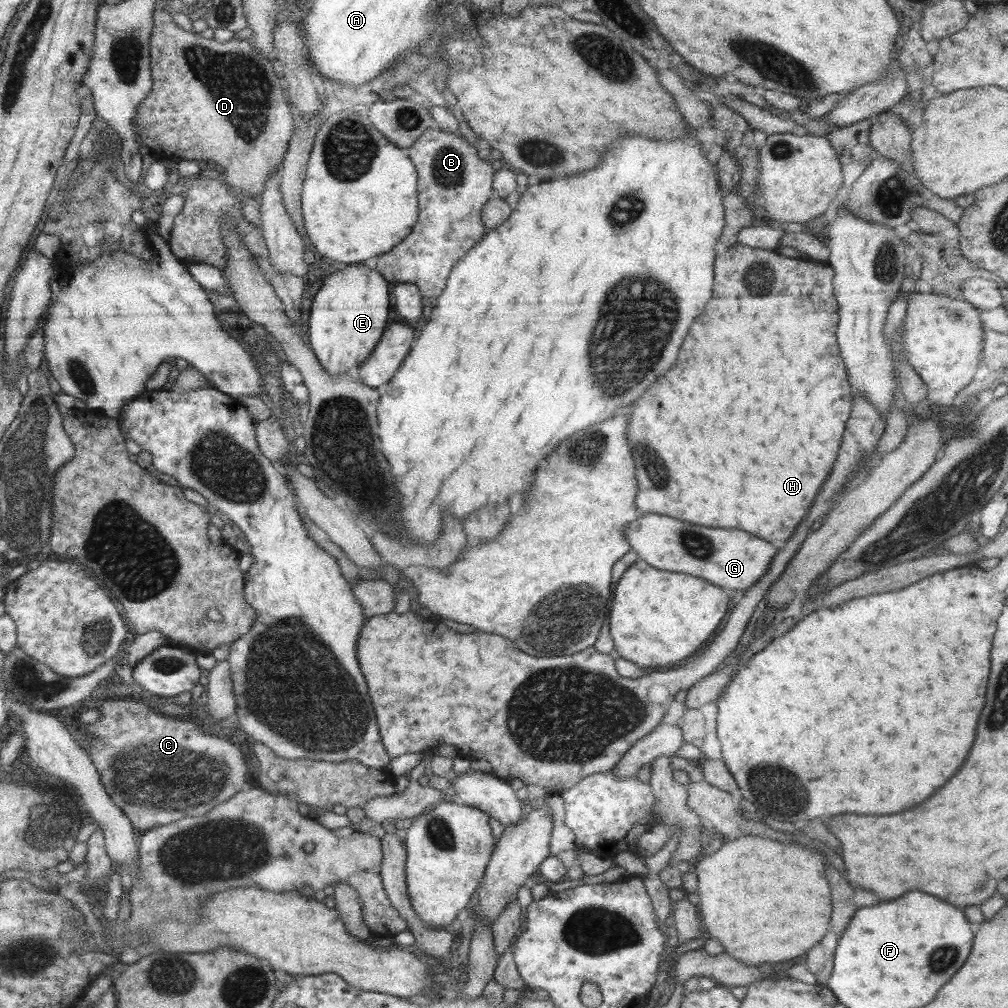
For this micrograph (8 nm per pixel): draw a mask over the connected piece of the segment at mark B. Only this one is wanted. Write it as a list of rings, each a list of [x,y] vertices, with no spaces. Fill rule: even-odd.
[[[436,126],[426,129],[426,131],[420,135],[420,138],[416,140],[414,145],[410,146],[410,148],[403,149],[403,152],[405,155],[408,155],[408,158],[413,162],[418,172],[418,208],[420,208],[420,210],[418,210],[418,222],[416,222],[416,226],[412,228],[412,232],[410,232],[410,234],[408,234],[403,241],[400,241],[400,243],[398,243],[398,245],[396,245],[393,249],[390,249],[390,251],[385,252],[384,254],[380,254],[380,256],[376,258],[375,270],[379,274],[382,274],[388,283],[414,284],[419,289],[422,297],[428,298],[428,300],[433,300],[446,288],[447,279],[452,271],[452,267],[457,264],[458,259],[466,255],[466,253],[468,253],[468,251],[470,251],[470,249],[472,249],[476,243],[480,242],[487,231],[484,223],[482,223],[482,218],[480,218],[480,208],[483,208],[484,204],[488,202],[490,195],[494,191],[493,178],[495,170],[489,159],[483,160],[482,158],[478,157],[478,147],[466,141],[462,135],[440,130]]]

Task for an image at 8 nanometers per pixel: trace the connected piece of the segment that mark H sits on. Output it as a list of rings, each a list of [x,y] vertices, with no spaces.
[[[737,242],[730,246],[722,256],[717,256],[715,262],[714,288],[720,288],[718,292],[720,296],[716,294],[708,302],[710,308],[706,306],[702,316],[698,316],[692,322],[684,338],[684,348],[680,346],[674,366],[664,376],[658,376],[648,386],[648,390],[638,400],[632,402],[632,408],[628,414],[626,440],[634,458],[634,470],[636,470],[636,482],[638,482],[636,506],[640,513],[664,514],[695,525],[742,528],[749,534],[771,543],[776,549],[781,549],[793,536],[796,527],[808,515],[820,486],[828,478],[828,472],[838,457],[846,420],[850,418],[854,391],[848,382],[846,365],[836,344],[839,306],[834,300],[834,270],[828,262],[811,262],[804,258],[792,258],[780,255],[776,250],[753,248]]]

